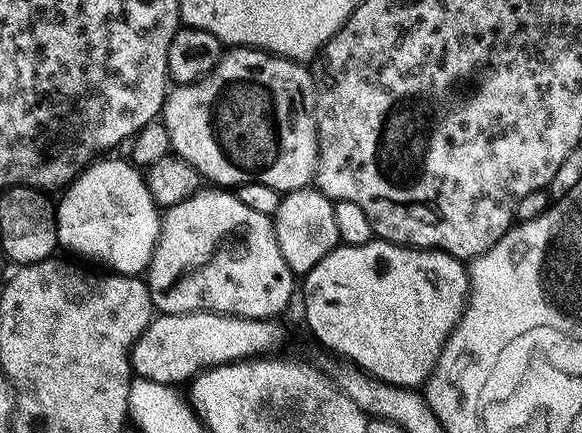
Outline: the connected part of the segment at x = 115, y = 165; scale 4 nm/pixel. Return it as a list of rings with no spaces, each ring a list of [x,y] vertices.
[[[97,158],[72,181],[71,184],[67,185],[63,189],[60,204],[55,205],[56,209],[56,238],[61,249],[69,248],[76,256],[85,256],[88,260],[93,260],[93,265],[103,266],[105,269],[111,270],[113,272],[118,272],[122,276],[140,276],[141,273],[147,269],[150,258],[152,257],[152,251],[156,245],[156,239],[160,233],[160,218],[162,215],[161,209],[157,208],[154,198],[150,198],[150,190],[146,186],[144,177],[142,175],[141,169],[137,165],[129,162],[127,159],[124,160],[108,160],[112,158]]]

